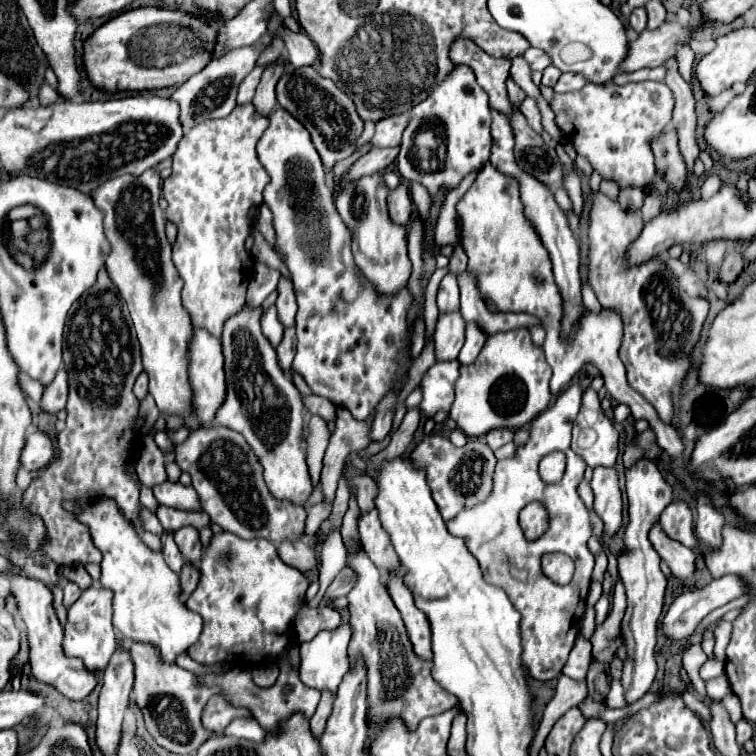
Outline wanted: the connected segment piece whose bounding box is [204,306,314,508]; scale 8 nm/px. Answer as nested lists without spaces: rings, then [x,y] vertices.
[[[244,306],[238,316],[226,320],[220,340],[226,372],[226,398],[212,424],[204,424],[204,428],[224,426],[240,432],[262,464],[264,482],[272,496],[304,508],[314,490],[304,450],[308,410],[292,378],[280,368],[276,348],[268,344],[268,338],[262,334],[260,320],[260,306],[254,310]]]

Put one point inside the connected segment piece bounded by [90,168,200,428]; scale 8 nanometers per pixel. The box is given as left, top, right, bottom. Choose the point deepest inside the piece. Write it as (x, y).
(140, 261)

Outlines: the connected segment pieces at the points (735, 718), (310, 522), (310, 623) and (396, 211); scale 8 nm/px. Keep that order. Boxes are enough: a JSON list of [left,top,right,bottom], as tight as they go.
[[722,692,742,724],[304,502,333,535],[294,604,342,642],[388,182,412,226]]

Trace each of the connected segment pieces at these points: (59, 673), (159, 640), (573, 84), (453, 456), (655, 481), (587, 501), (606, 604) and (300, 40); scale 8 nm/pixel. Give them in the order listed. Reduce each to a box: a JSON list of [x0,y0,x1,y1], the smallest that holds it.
[[8,576,96,700],[64,496,202,662],[554,72,586,92],[410,436,496,522],[618,460,674,704],[578,479,594,510],[596,594,610,624],[280,30,320,68]]

